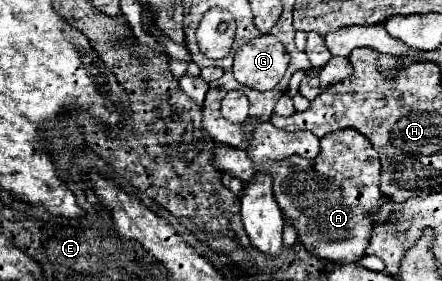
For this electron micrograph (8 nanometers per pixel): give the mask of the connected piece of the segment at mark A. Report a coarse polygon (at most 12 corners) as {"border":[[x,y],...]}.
{"border":[[359,131],[321,139],[313,161],[259,167],[215,147],[245,183],[269,171],[299,239],[321,259],[365,257],[379,155]]}

